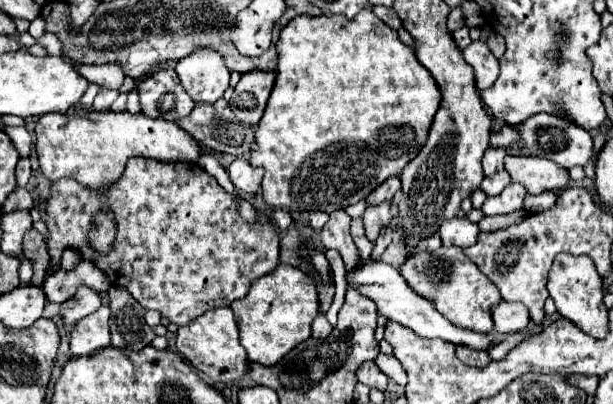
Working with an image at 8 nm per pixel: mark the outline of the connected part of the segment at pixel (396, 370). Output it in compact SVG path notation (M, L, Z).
M381 352L375 362L377 362L377 366L381 366L381 370L383 370L391 380L395 380L395 382L401 384L401 386L407 384L407 374L405 374L405 370L401 368L399 360L397 360L393 354L383 354L383 352Z

